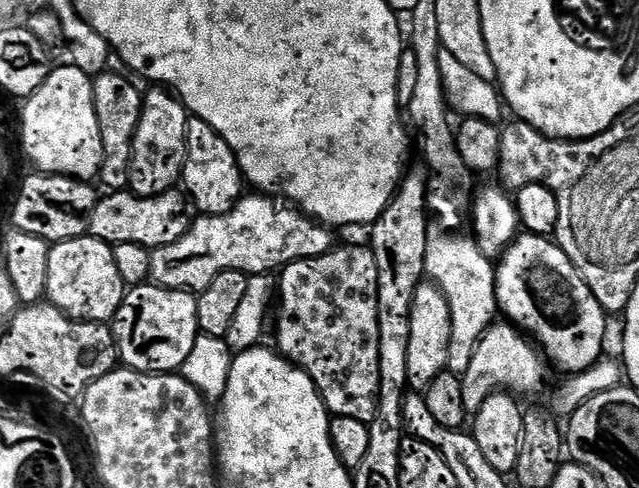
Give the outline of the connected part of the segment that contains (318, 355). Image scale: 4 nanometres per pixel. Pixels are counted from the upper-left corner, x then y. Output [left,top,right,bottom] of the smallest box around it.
[276,246,380,424]

